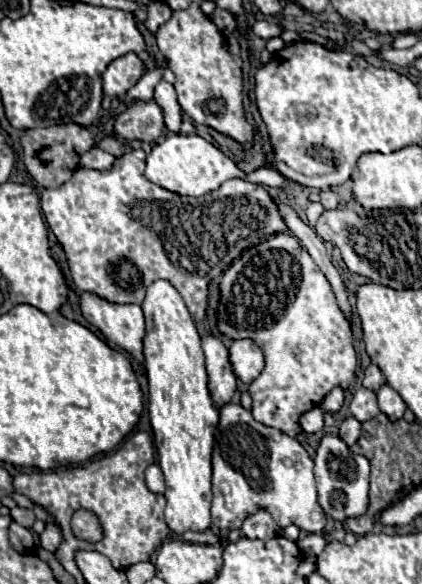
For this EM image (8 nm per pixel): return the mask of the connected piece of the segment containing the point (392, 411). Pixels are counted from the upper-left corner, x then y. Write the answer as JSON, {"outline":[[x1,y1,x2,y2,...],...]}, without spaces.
{"outline":[[383,384,379,390,377,390,377,400,379,400,379,410,383,414,387,414,391,420,399,420,403,418,403,412,405,412,405,402,403,398,389,386,389,384]]}

